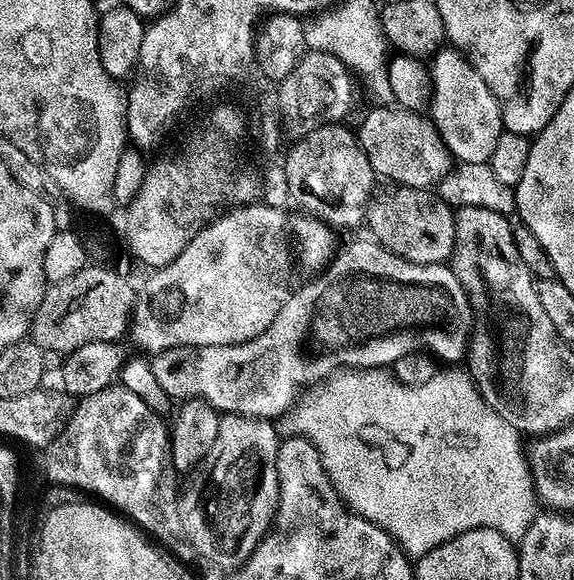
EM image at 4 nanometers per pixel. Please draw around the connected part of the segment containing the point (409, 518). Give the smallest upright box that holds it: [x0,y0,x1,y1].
[288,367,536,561]

